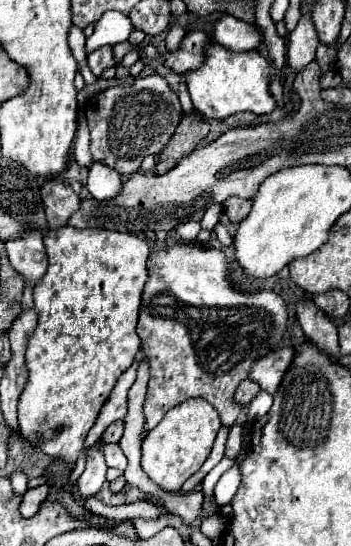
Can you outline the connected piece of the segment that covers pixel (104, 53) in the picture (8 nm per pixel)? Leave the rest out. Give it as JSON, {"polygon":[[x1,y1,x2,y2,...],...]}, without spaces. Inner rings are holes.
{"polygon":[[104,45,104,47,100,47,100,49,96,49,94,53,88,55,88,65,90,65,90,69,92,69,92,73,94,73,96,77,100,77,100,73,102,73,104,69,118,65,116,59,114,59,112,49,114,49,112,45]]}

